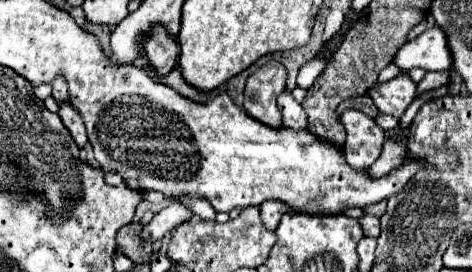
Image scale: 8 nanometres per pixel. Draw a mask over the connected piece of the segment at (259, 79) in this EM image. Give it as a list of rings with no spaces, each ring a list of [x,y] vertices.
[[[277,61],[259,67],[245,85],[243,109],[249,117],[265,123],[267,127],[281,129],[281,113],[277,109],[277,97],[285,91],[285,67]]]

